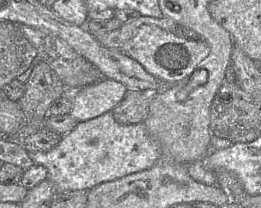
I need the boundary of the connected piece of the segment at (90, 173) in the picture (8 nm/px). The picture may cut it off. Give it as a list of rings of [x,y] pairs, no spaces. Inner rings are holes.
[[[112,111],[103,113],[87,121],[78,122],[75,128],[65,135],[60,135],[59,143],[46,152],[28,152],[31,160],[47,169],[47,179],[52,181],[60,192],[90,190],[104,182],[114,181],[154,166],[162,158],[162,150],[151,137],[144,122],[122,125],[115,121]]]

